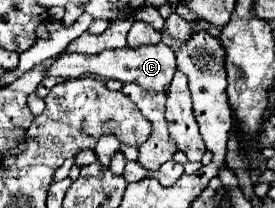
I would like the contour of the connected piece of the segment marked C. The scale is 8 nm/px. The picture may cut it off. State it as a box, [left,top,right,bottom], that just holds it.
[47,43,175,93]

